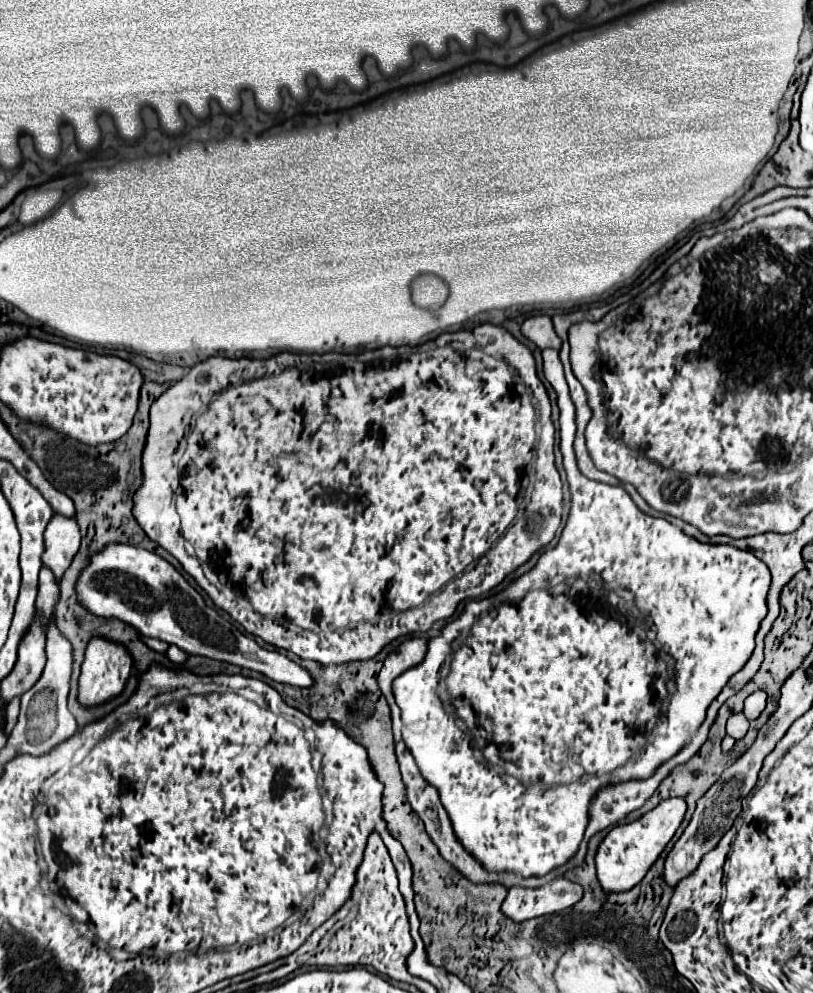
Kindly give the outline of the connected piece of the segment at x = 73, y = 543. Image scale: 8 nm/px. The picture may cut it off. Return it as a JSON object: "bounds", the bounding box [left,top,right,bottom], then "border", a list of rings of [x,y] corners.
{"bounds":[41,513,81,581],"border":[[[55,513],[45,529],[45,551],[41,555],[41,561],[55,573],[57,581],[61,579],[63,569],[71,565],[71,559],[79,551],[79,543],[81,533],[77,521]]]}

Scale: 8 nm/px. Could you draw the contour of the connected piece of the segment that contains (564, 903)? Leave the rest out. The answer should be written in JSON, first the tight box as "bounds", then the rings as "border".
{"bounds":[501,877,583,923],"border":[[[559,877],[537,889],[511,887],[507,899],[503,901],[501,911],[509,919],[523,923],[523,921],[539,917],[539,915],[563,911],[563,909],[575,905],[581,897],[583,897],[581,885]]]}

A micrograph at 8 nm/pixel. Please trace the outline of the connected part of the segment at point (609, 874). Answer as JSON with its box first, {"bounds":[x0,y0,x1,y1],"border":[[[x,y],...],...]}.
{"bounds":[595,799,685,893],"border":[[[667,799],[659,803],[655,809],[645,813],[633,823],[627,825],[615,825],[607,837],[601,841],[595,863],[597,863],[597,881],[605,893],[623,893],[633,889],[649,871],[649,867],[657,861],[665,845],[675,835],[677,827],[681,825],[681,819],[685,815],[685,803],[683,799]]]}

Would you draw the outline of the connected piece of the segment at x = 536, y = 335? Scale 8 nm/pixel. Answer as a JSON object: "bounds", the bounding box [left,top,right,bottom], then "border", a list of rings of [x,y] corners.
{"bounds":[521,315,561,349],"border":[[[537,315],[537,317],[529,317],[523,325],[521,325],[523,335],[533,341],[539,349],[559,349],[561,347],[561,339],[557,337],[557,333],[553,331],[553,323],[549,315]]]}

